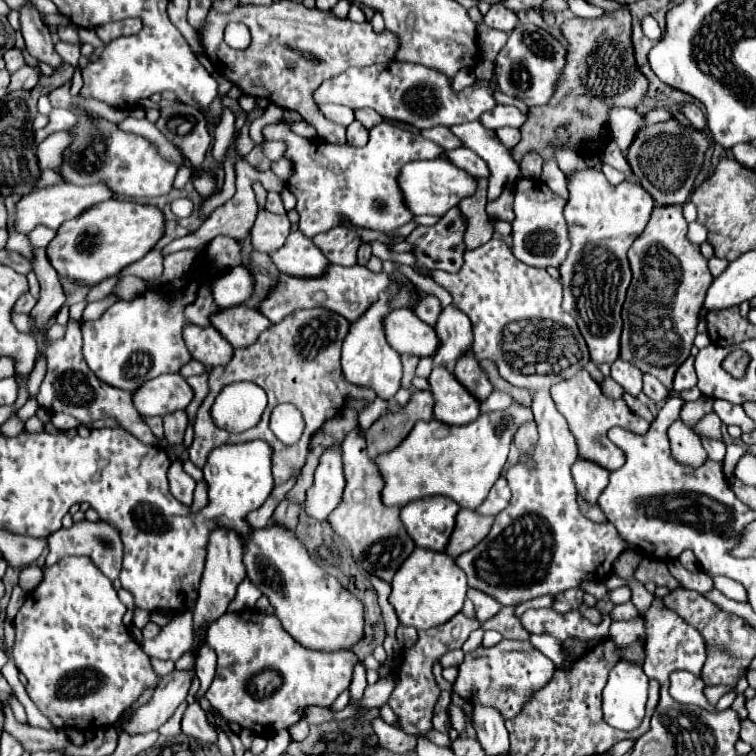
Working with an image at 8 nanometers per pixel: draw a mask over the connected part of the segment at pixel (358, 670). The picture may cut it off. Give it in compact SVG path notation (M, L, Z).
M358 661L354 667L354 677L352 677L352 685L350 685L350 697L360 699L364 689L366 689L366 667L362 661Z

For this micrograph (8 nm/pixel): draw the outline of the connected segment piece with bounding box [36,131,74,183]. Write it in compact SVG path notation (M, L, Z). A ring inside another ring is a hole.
M60 131L50 135L46 141L40 143L40 147L37 147L36 155L40 170L41 172L44 171L42 183L60 183L62 181L56 167L62 163L62 153L70 145L72 139L74 137L70 137L70 133Z

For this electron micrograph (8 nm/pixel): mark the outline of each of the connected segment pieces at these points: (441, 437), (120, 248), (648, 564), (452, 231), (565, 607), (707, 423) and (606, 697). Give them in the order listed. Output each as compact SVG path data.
M518 403L504 411L482 413L476 421L460 427L442 425L436 419L418 421L400 449L384 453L374 461L386 481L382 489L384 505L404 507L422 497L446 495L464 509L476 509L500 477L518 427L528 421L534 421L532 409Z
M110 199L86 209L76 219L60 225L48 245L48 257L60 277L94 287L114 277L126 265L142 259L164 235L164 213L152 205L140 205L124 199Z
M644 557L642 563L638 565L634 573L634 577L640 581L640 583L654 582L656 586L665 586L670 591L677 588L681 588L681 585L670 575L667 563L659 559L650 559L650 557Z
M450 209L434 227L416 227L408 237L414 245L418 265L458 273L464 265L464 223L460 209Z
M572 588L560 593L555 597L552 608L558 613L567 613L571 610L578 610L583 602L584 591L579 588Z
M715 412L705 415L694 427L694 432L700 437L722 440L721 427L723 423Z
M620 659L609 673L608 685L602 693L602 711L605 721L612 727L628 725L636 729L645 715L645 706L648 698L649 679L640 665L634 661Z

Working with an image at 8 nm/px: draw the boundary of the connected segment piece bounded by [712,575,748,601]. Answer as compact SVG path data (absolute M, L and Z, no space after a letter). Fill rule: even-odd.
M712 577L714 579L714 587L724 593L728 599L734 599L734 601L748 601L748 595L746 595L746 589L742 583L734 581L734 579L728 579L728 577Z

